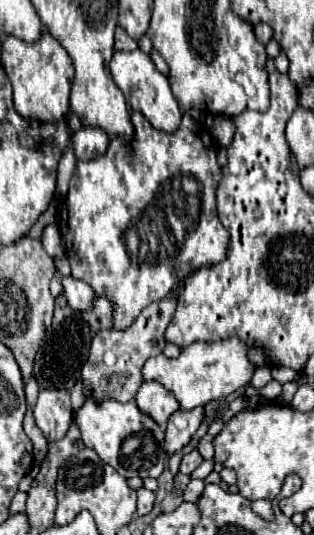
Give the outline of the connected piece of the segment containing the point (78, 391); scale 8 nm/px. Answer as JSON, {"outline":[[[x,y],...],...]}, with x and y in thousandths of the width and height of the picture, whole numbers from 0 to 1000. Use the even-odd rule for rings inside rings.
{"outline":[[[245,714],[245,718],[232,721],[232,729],[226,729],[226,755],[232,755],[232,763],[239,763],[239,766],[258,763],[264,751],[271,751],[271,744],[277,744],[277,729],[271,729],[264,714]]]}

